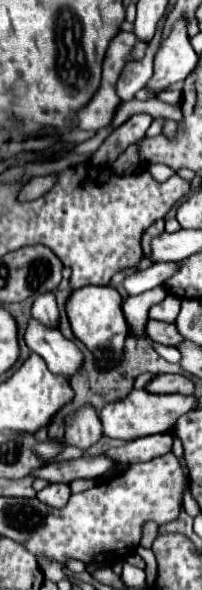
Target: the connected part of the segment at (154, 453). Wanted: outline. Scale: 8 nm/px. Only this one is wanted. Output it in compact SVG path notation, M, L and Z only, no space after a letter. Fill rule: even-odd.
M152 434L152 436L136 438L122 448L112 448L106 454L110 458L114 458L116 462L138 464L138 462L148 462L158 456L164 456L170 450L172 450L172 436L170 434Z

